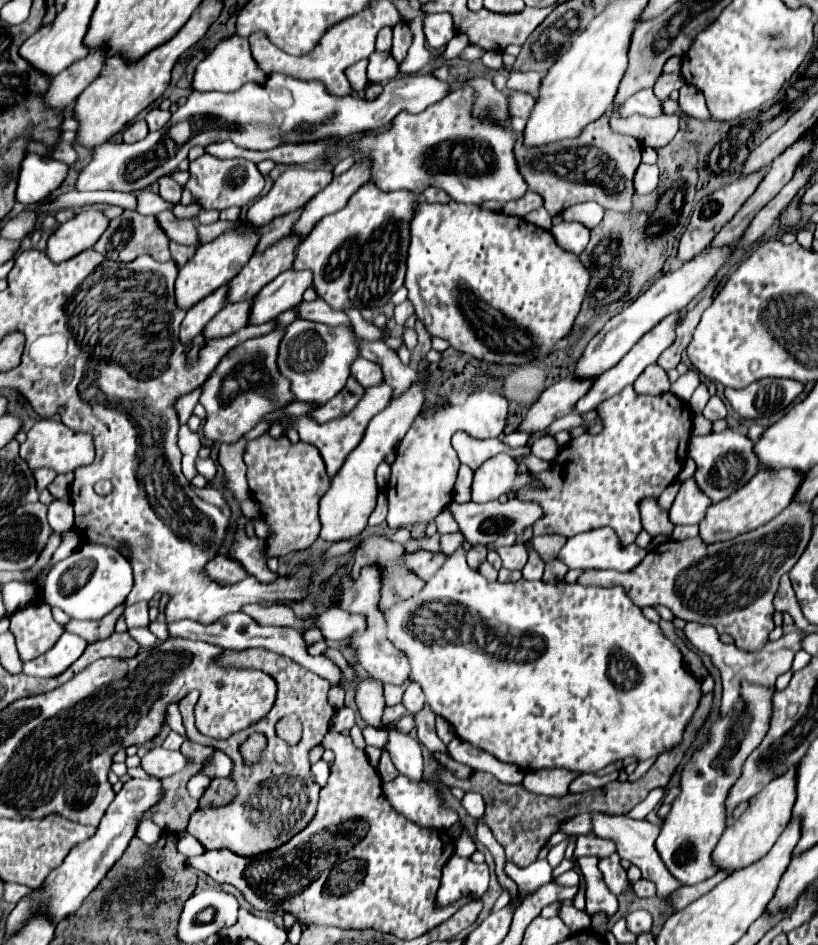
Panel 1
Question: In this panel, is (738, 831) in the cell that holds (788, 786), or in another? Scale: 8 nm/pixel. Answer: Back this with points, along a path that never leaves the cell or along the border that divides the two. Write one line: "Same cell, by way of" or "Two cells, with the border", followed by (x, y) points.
Same cell, by way of (769, 808)

